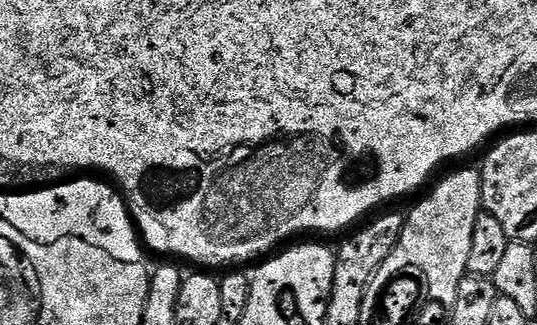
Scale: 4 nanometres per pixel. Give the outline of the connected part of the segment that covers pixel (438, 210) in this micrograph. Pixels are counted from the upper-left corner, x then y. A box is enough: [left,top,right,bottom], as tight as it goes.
[388,167,482,302]

